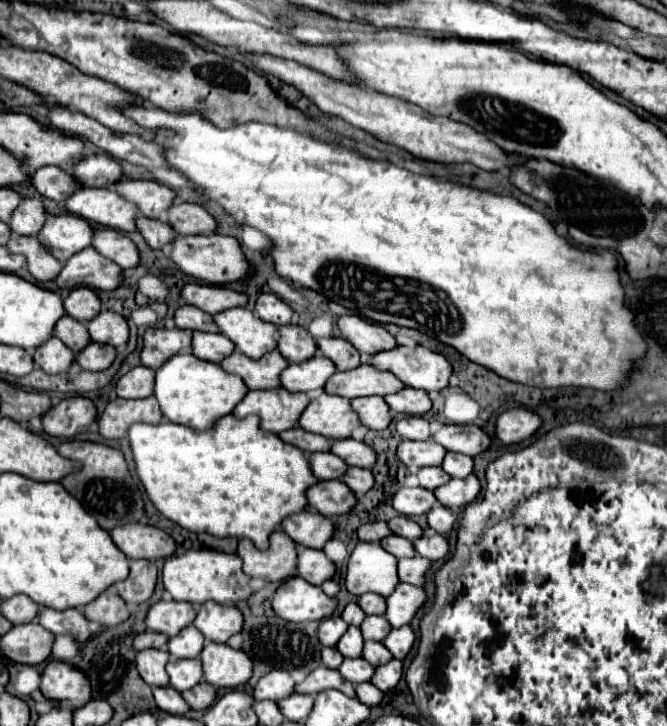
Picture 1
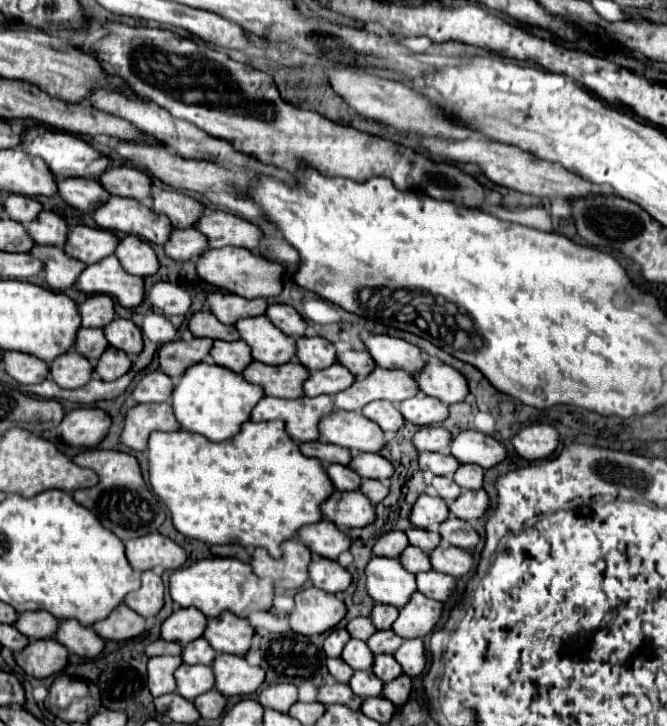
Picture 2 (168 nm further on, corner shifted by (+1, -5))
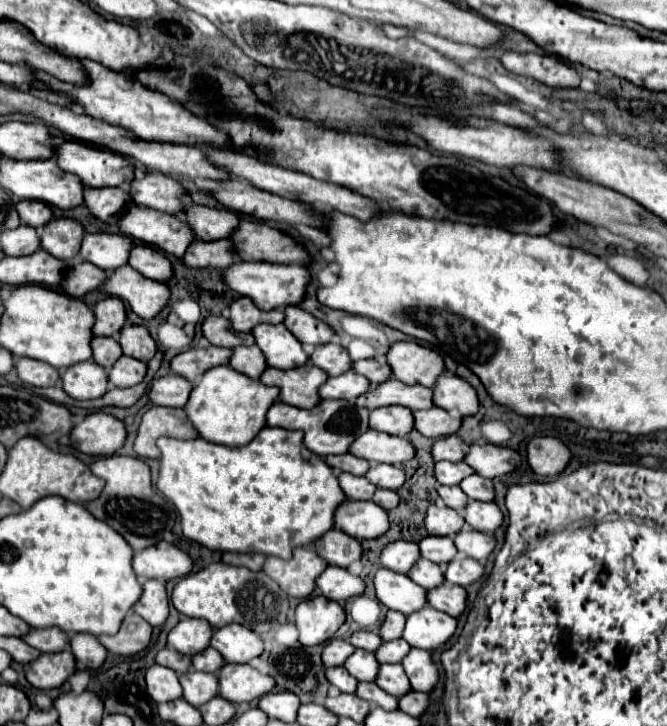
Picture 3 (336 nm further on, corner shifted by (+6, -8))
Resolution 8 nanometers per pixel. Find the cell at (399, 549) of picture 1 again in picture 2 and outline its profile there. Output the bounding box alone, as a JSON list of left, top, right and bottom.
[398,546,432,574]

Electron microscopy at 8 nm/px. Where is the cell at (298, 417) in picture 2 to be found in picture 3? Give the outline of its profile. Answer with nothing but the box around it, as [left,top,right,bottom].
[267,401,369,455]

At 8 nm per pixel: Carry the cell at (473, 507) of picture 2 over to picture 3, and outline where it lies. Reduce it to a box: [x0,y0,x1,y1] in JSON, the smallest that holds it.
[465,501,503,533]

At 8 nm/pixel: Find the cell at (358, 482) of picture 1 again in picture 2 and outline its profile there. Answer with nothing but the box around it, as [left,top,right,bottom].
[360,480,388,504]

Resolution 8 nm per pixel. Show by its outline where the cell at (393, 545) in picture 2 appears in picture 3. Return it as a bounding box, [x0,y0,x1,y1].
[381,541,421,575]

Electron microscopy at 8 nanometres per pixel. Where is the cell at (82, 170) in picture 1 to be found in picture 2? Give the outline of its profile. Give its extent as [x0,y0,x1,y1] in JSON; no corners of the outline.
[96,166,150,200]

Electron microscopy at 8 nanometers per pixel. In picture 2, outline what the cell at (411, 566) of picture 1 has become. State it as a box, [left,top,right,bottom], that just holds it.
[416,570,456,602]

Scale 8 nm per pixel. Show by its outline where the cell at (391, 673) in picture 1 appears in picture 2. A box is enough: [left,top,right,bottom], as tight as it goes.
[382,674,412,706]

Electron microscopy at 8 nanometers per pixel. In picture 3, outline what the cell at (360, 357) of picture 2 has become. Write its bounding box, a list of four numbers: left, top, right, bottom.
[353,359,391,383]

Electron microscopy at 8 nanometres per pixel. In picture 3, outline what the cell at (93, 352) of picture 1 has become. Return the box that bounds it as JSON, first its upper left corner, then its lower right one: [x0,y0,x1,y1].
[109,357,147,387]

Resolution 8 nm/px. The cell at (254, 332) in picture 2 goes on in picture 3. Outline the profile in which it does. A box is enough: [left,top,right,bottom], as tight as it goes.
[253,323,309,369]

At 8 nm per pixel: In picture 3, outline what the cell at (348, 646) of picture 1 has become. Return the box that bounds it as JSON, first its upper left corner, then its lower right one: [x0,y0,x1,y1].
[345,649,379,681]

